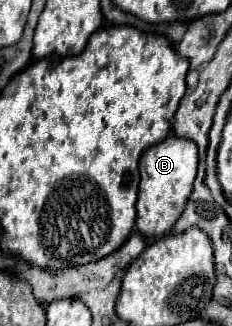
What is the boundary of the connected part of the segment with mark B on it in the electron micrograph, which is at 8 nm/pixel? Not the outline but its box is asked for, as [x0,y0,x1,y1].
[137,135,197,237]

